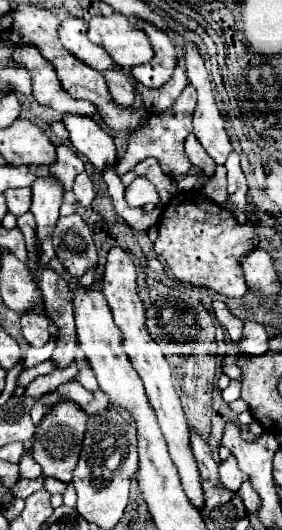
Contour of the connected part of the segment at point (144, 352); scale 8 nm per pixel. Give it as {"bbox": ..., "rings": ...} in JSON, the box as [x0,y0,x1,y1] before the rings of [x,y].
{"bbox":[102,248,202,508],"rings":[[[110,248],[108,256],[106,256],[106,268],[104,268],[104,276],[102,276],[102,292],[106,296],[106,302],[112,308],[116,326],[122,330],[124,352],[128,354],[134,370],[140,374],[144,388],[146,388],[146,394],[148,394],[148,400],[156,410],[158,424],[160,424],[162,434],[168,442],[168,452],[170,452],[170,456],[180,472],[184,492],[196,508],[202,508],[202,484],[200,484],[196,460],[194,460],[192,450],[190,450],[190,432],[188,432],[186,416],[184,416],[184,410],[180,406],[180,398],[172,386],[170,366],[160,350],[160,346],[150,338],[150,334],[144,326],[144,310],[146,308],[136,292],[136,268],[134,268],[134,262],[130,260],[130,256],[122,248]]]}

